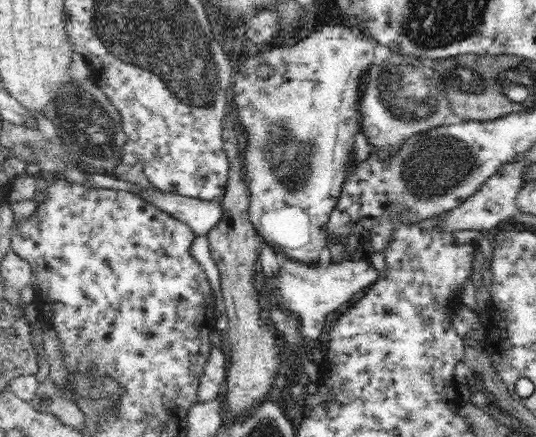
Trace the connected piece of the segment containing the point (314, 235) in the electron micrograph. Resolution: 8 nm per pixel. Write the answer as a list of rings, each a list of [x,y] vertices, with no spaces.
[[[341,20],[337,21],[335,25],[323,26],[321,30],[312,32],[309,38],[299,40],[295,46],[277,46],[266,45],[259,51],[257,60],[253,60],[255,64],[264,62],[273,67],[273,76],[269,76],[267,80],[253,84],[253,72],[255,66],[251,60],[245,61],[245,64],[239,66],[238,72],[235,74],[231,84],[230,100],[231,109],[234,111],[235,119],[243,126],[245,136],[245,153],[244,166],[246,170],[246,181],[249,184],[250,195],[250,219],[255,227],[256,232],[261,236],[263,242],[266,243],[276,254],[283,253],[287,259],[298,260],[302,264],[317,264],[319,256],[323,252],[323,248],[328,247],[327,239],[327,222],[332,218],[332,213],[338,206],[338,201],[342,196],[342,189],[344,188],[345,178],[347,178],[347,168],[349,168],[349,156],[355,148],[355,136],[361,128],[361,116],[359,116],[359,86],[361,86],[361,76],[367,76],[369,68],[373,64],[373,49],[377,42],[372,39],[372,36],[362,34],[360,28],[347,24]]]

